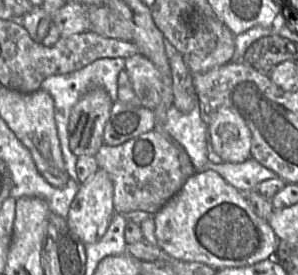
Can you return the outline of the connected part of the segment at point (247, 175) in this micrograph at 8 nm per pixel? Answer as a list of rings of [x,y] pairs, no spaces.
[[[252,157],[241,163],[222,162],[215,164],[207,161],[196,173],[207,170],[217,172],[228,184],[242,193],[256,189],[259,183],[265,180],[278,178],[275,172],[262,166]]]

